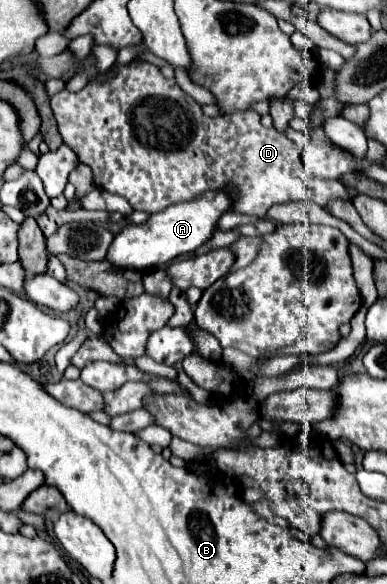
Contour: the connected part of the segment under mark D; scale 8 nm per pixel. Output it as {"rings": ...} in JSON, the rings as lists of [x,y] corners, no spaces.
{"rings":[[[132,62],[128,66],[122,66],[106,84],[90,82],[74,94],[62,90],[52,96],[50,104],[64,144],[76,152],[78,162],[92,168],[94,184],[100,190],[126,198],[134,210],[154,214],[164,210],[166,206],[192,200],[202,192],[220,190],[228,182],[238,184],[238,212],[250,216],[266,216],[266,210],[272,204],[294,200],[306,200],[318,206],[326,206],[332,200],[352,202],[346,188],[338,180],[312,178],[312,174],[308,174],[304,170],[304,164],[300,162],[296,144],[276,128],[264,128],[256,112],[240,110],[210,118],[176,84],[176,80],[164,78],[156,66],[146,62]]]}

